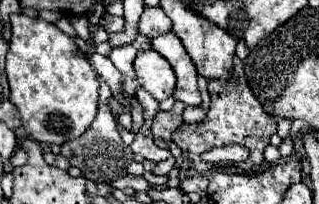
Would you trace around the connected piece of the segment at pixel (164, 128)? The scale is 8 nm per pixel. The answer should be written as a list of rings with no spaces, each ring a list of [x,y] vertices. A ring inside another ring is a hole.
[[[174,102],[174,106],[166,112],[158,112],[156,114],[156,120],[154,120],[154,130],[152,134],[156,138],[162,138],[168,142],[170,146],[170,152],[174,158],[178,158],[182,154],[182,150],[172,142],[172,132],[178,128],[178,124],[182,124],[182,110],[184,110],[184,104],[182,102]]]

